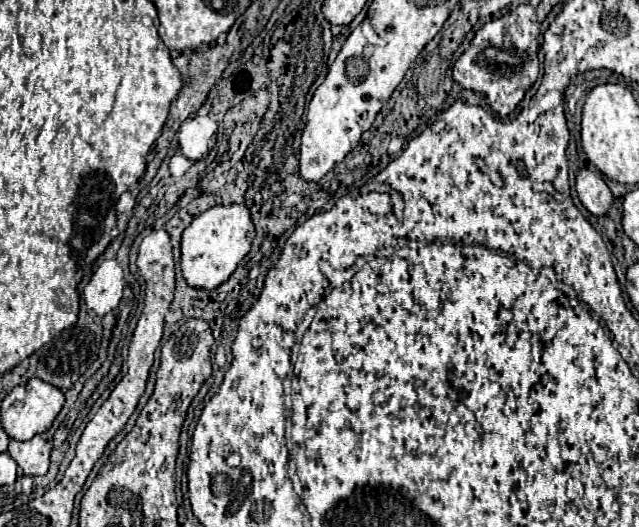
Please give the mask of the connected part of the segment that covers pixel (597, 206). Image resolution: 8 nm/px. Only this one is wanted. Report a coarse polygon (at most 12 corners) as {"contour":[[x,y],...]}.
{"contour":[[588,169],[576,191],[592,215],[606,215],[614,197],[606,181]]}

